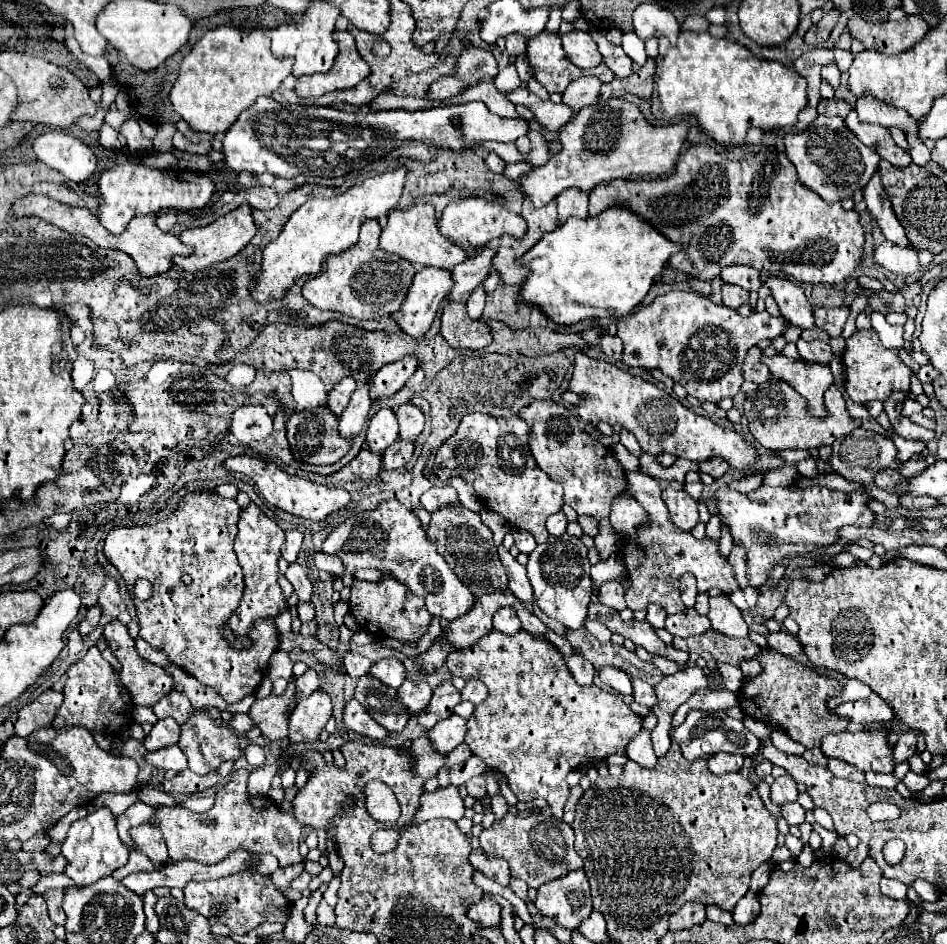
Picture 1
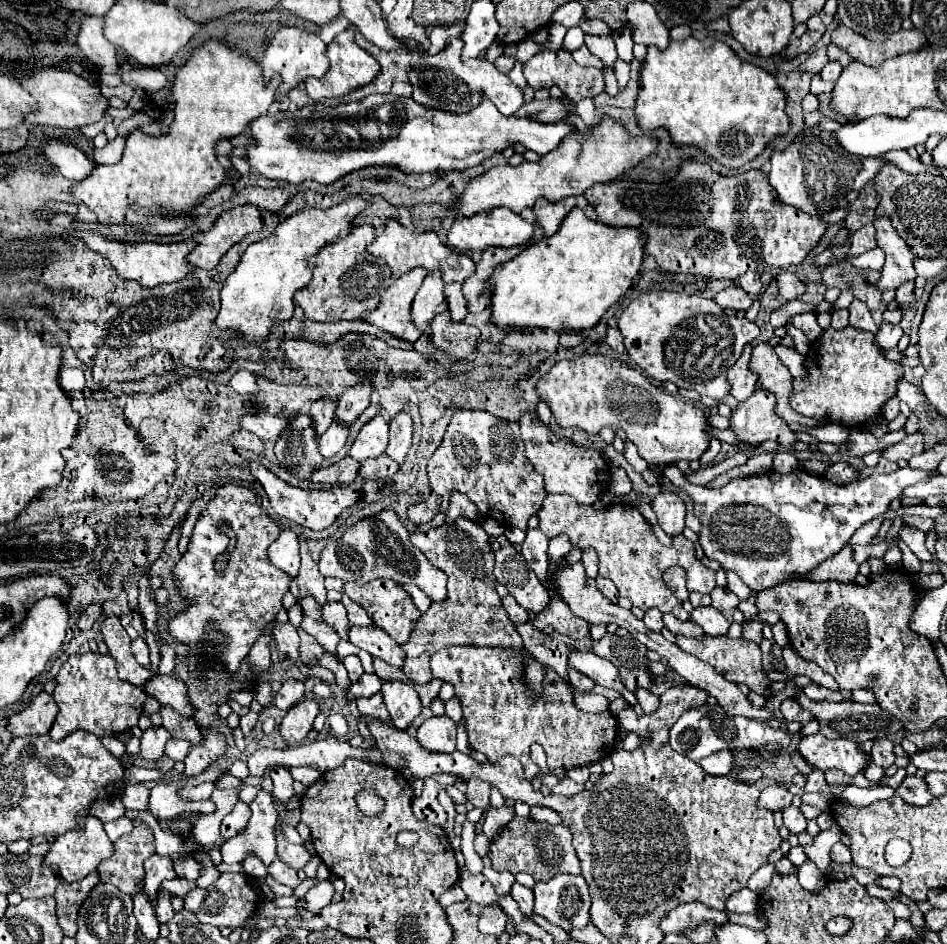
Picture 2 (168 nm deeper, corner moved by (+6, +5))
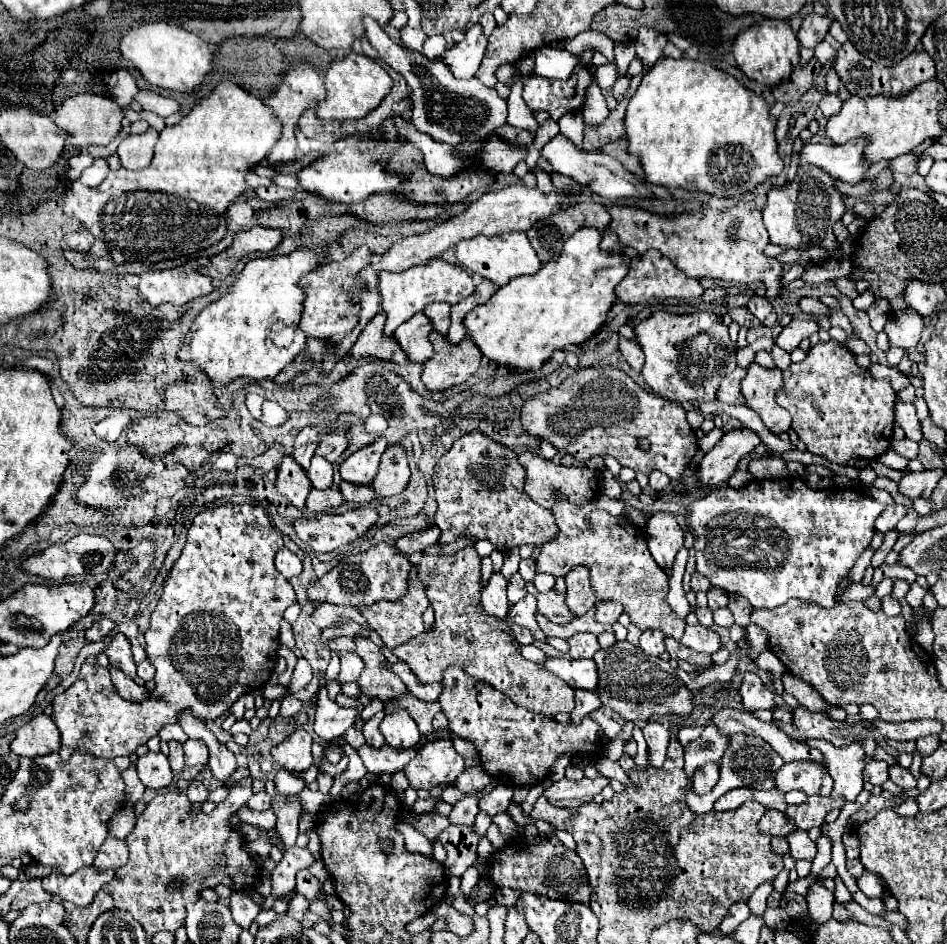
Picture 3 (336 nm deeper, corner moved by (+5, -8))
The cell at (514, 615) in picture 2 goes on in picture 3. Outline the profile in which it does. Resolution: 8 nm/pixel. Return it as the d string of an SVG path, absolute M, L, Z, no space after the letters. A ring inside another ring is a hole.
M528 594L526 598L522 598L518 604L514 604L514 606L510 608L508 618L510 618L514 624L518 624L518 626L528 628L528 630L534 634L536 640L546 642L544 632L538 628L536 620L534 620L534 614L536 614L536 602L534 602L534 598Z

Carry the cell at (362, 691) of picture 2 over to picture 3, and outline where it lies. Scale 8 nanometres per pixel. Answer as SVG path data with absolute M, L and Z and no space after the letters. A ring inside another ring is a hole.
M319 674L318 710L314 718L314 732L324 740L340 738L356 720L356 708L342 708L327 696L325 674Z

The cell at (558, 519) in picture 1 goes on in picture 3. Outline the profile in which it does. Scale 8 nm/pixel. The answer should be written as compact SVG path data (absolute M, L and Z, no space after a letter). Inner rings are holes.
M532 558L522 560L518 572L520 572L520 576L524 578L524 582L532 582L534 576L536 576L536 560L532 560Z

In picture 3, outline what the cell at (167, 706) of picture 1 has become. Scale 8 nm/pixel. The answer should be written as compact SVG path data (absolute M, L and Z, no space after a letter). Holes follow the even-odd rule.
M170 740L170 742L168 742L168 748L170 748L168 760L170 760L172 772L180 772L180 770L184 768L184 752L182 752L182 744L176 742L176 740Z

